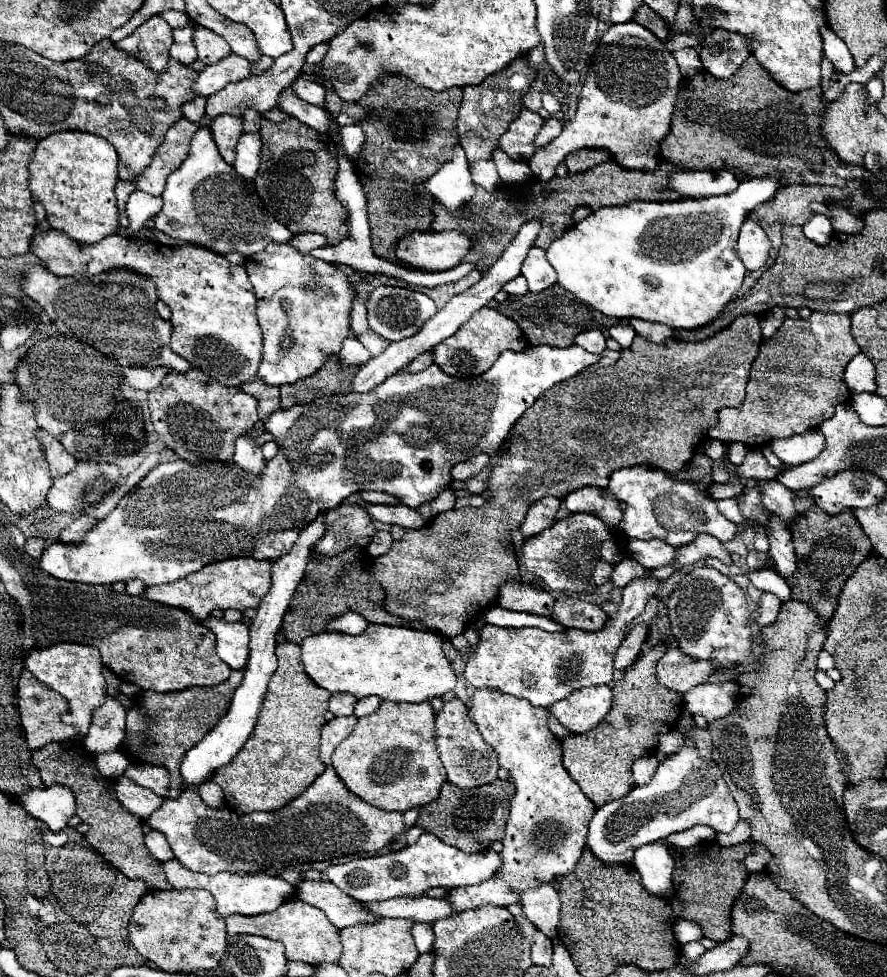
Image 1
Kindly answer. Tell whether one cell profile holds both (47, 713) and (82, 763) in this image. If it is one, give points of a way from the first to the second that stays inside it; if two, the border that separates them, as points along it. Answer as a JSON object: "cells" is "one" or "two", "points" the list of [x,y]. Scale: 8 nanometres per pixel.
{"cells":"two","points":[[33,751],[39,750],[40,748],[43,748],[44,746],[47,746],[51,743],[70,742]]}

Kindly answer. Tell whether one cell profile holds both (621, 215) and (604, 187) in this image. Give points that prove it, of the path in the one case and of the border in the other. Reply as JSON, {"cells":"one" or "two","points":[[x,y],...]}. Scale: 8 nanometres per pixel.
{"cells":"two","points":[[591,212],[596,212],[596,210],[605,207],[625,206],[626,204],[631,204],[635,201],[676,201],[681,200],[682,198]]}

